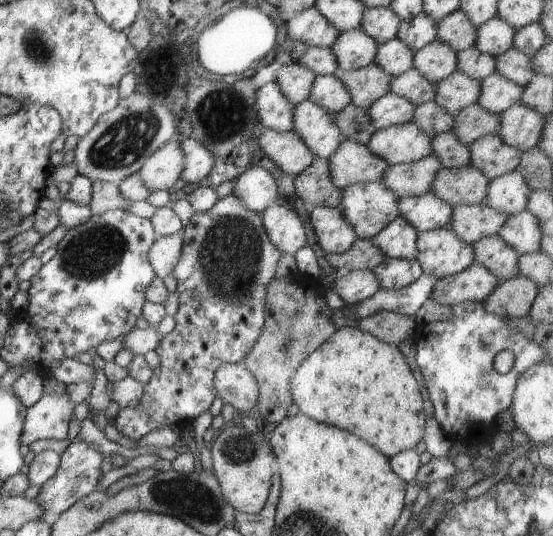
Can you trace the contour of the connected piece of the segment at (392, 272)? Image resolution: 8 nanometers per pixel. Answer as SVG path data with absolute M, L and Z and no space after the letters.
M386 259L372 270L382 289L400 290L422 276L421 264L416 260Z

